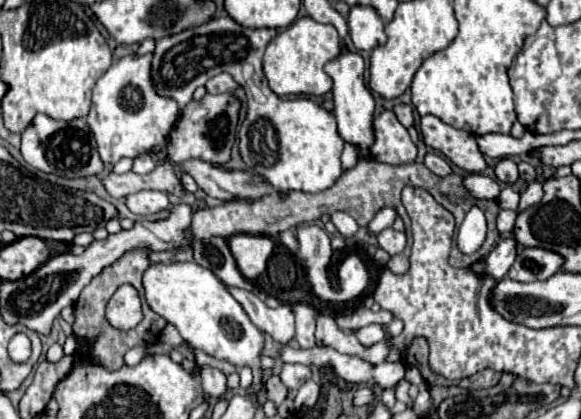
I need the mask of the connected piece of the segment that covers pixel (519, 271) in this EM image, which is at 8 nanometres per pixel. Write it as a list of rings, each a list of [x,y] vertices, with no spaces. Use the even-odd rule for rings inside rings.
[[[520,248],[516,262],[512,264],[508,276],[518,282],[538,282],[548,280],[552,274],[560,272],[564,256],[554,250],[540,248]]]

